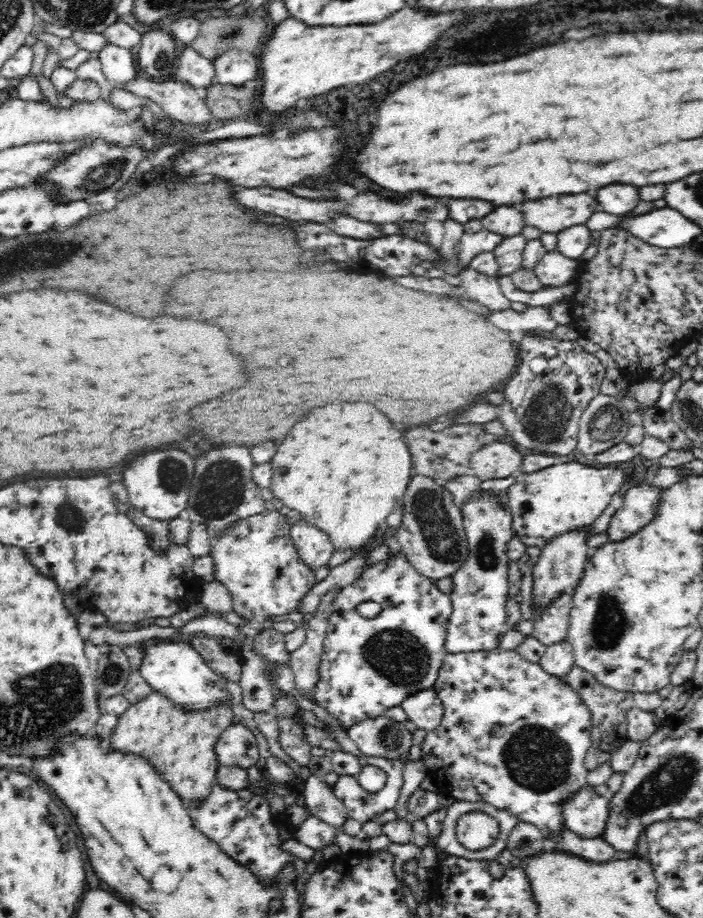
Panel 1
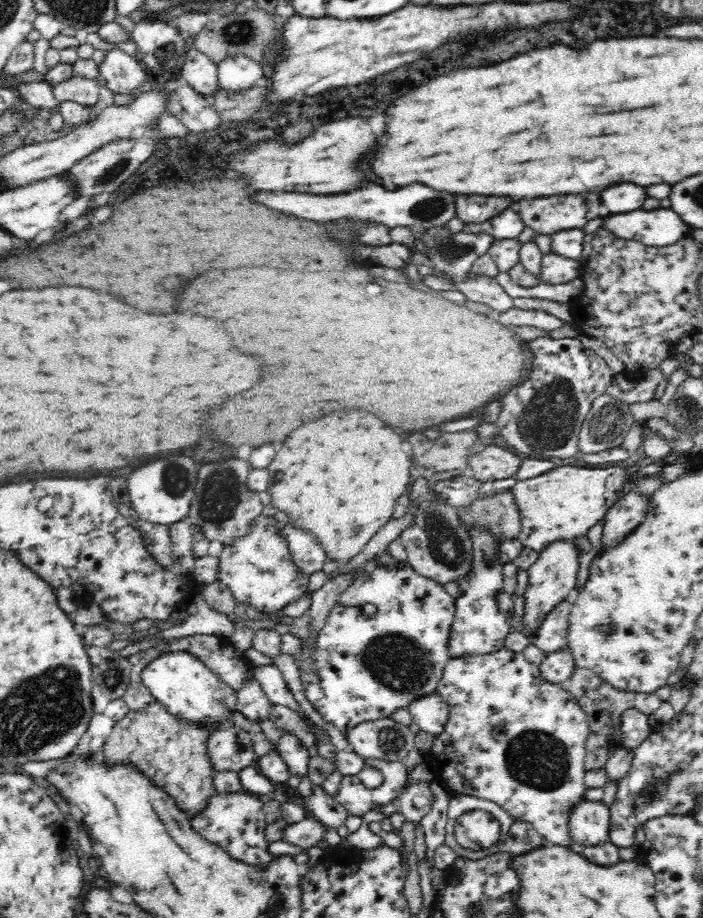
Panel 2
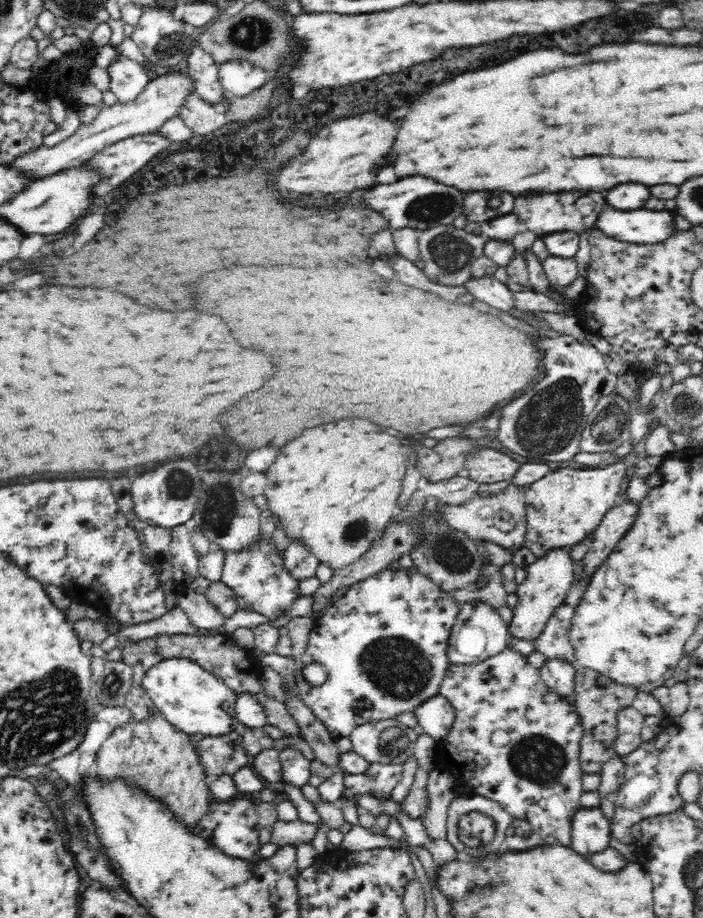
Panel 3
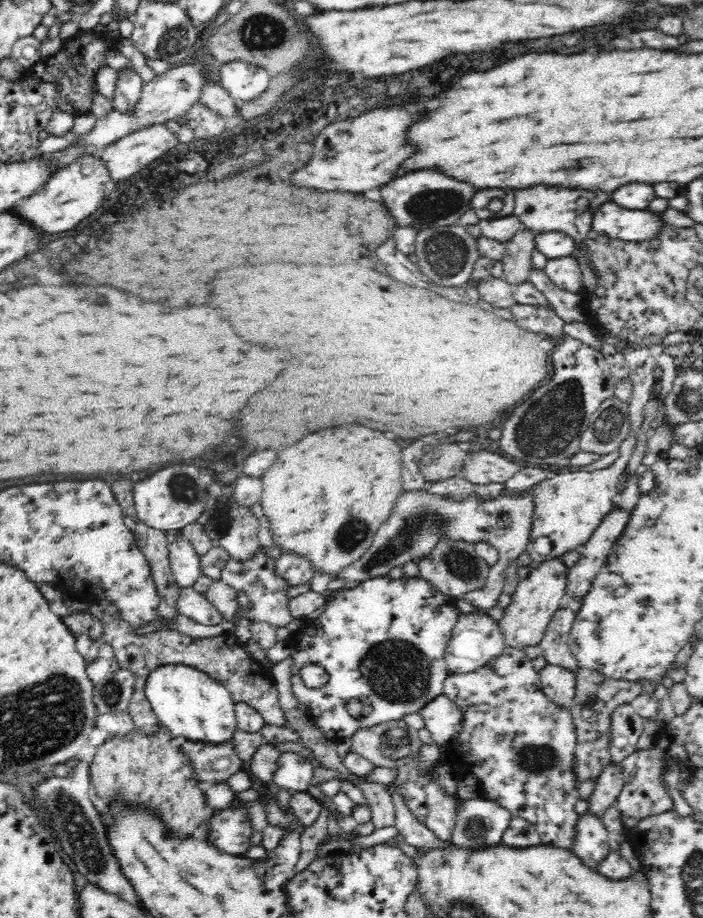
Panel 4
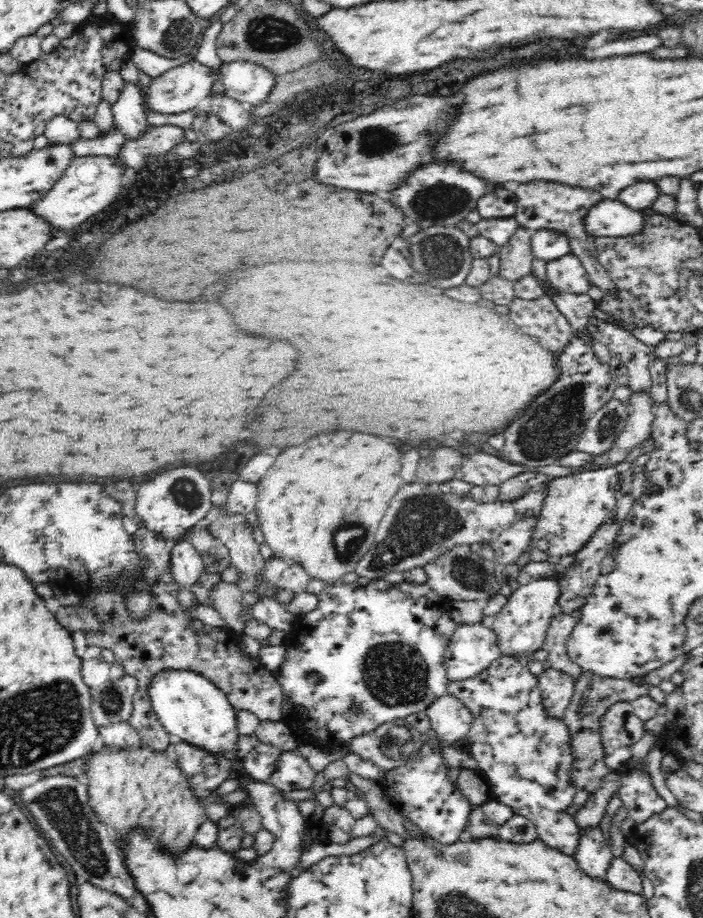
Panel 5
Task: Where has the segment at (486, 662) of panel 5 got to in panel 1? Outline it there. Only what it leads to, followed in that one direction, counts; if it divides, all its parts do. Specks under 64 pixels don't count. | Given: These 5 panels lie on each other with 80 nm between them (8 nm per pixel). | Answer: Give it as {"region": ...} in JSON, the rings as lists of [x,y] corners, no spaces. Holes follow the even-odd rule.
{"region":[[[476,491],[472,500],[461,506],[463,525],[469,544],[469,555],[464,566],[452,575],[453,591],[450,598],[453,612],[448,622],[446,652],[486,652],[499,648],[501,639],[512,630],[505,612],[508,595],[508,555],[506,544],[516,536],[511,527],[511,511],[500,507],[496,495]]]}

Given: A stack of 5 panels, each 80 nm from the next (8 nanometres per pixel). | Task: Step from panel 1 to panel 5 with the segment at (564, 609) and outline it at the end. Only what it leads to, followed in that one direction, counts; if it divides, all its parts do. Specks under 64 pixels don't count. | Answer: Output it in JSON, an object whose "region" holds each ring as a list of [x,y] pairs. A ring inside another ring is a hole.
{"region":[[[561,613],[560,616],[553,618],[546,634],[543,650],[548,652],[549,667],[578,680],[583,674],[582,668],[567,654],[567,643],[576,624],[576,620],[569,614]]]}

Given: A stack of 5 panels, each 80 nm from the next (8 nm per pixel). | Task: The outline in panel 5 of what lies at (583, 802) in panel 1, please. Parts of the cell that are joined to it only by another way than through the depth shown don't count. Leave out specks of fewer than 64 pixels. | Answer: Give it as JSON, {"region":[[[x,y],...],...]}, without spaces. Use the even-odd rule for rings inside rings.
{"region":[[[600,827],[581,832],[574,857],[582,872],[592,879],[605,881],[606,872],[608,872],[613,856],[606,838],[600,831]]]}

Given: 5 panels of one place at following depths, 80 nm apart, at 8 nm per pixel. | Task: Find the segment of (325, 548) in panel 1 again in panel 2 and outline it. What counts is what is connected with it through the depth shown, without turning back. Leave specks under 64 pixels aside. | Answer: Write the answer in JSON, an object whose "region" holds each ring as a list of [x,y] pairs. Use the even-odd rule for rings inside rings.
{"region":[[[290,522],[283,527],[287,539],[290,557],[296,565],[296,569],[304,575],[311,575],[321,571],[326,560],[326,553],[320,547],[320,543],[314,539],[314,535],[308,531],[292,527]]]}

